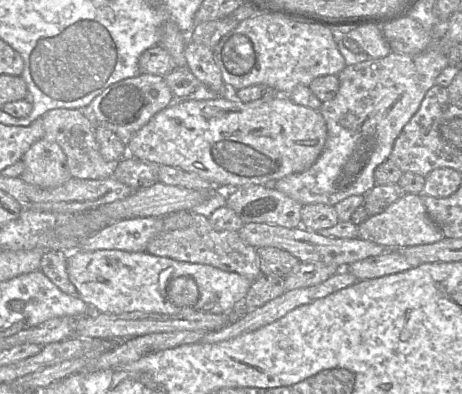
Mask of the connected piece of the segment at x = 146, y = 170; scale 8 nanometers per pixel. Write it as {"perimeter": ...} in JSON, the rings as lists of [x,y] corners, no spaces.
{"perimeter":[[[128,154],[119,161],[112,177],[137,191],[158,181],[159,167],[158,163],[141,160]]]}

